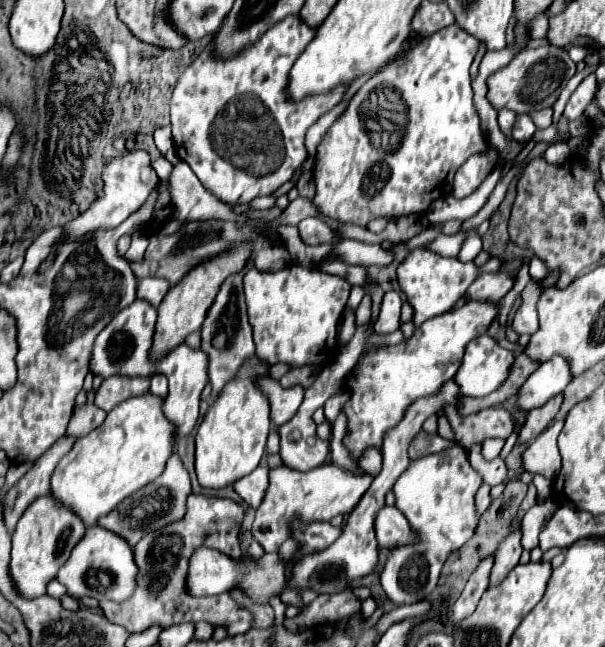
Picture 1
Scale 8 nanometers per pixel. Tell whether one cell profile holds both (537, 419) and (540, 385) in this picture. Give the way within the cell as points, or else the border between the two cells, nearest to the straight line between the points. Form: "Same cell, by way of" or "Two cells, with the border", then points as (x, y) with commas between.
Two cells, with the border (528, 412), (530, 412), (530, 410), (534, 410), (534, 408), (544, 406), (544, 404), (552, 400), (554, 396), (558, 396), (559, 393), (563, 393)

